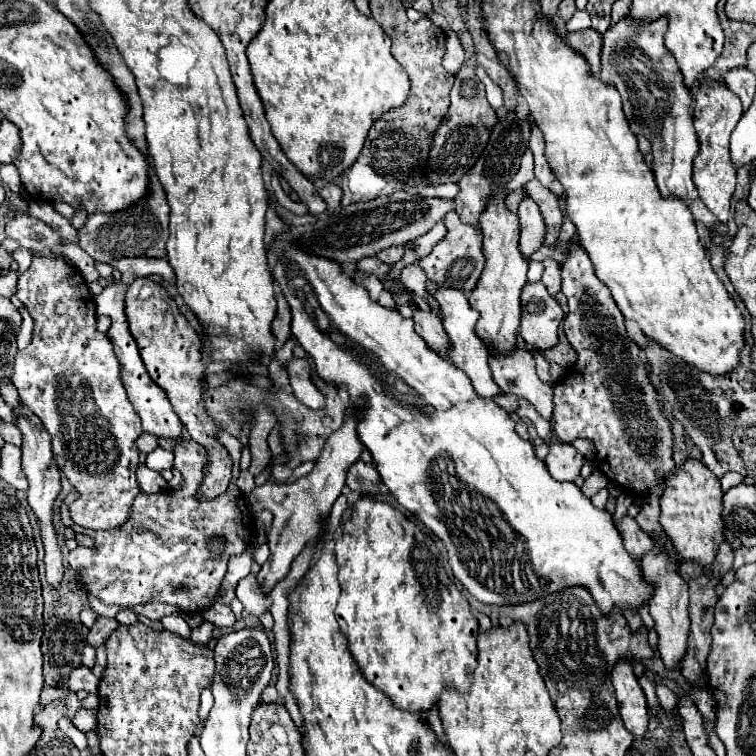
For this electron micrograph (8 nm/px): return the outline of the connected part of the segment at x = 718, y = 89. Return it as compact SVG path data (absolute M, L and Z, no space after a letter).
M703 79L693 99L693 119L699 137L699 153L693 161L693 183L707 209L721 223L727 223L729 201L735 191L735 169L729 165L729 137L743 115L741 101L735 97L735 93L729 93L729 89L725 89L725 83L713 79Z

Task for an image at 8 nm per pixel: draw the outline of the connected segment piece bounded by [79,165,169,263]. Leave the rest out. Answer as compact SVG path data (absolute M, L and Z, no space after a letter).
M151 165L151 195L141 201L141 205L127 209L125 213L95 213L87 219L85 227L79 229L79 245L95 261L109 263L121 257L167 257L167 239L169 239L169 205L163 193L161 183Z

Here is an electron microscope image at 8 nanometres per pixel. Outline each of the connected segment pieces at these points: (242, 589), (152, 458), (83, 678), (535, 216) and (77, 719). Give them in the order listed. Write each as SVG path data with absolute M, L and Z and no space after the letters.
M249 573L245 579L239 581L237 585L237 599L243 603L245 611L249 615L263 615L271 607L271 595L265 593L257 581L257 575Z
M157 447L155 451L151 451L145 459L145 463L155 469L155 471L163 471L163 469L171 469L173 467L173 453L165 451L161 447Z
M81 665L77 667L71 675L69 675L69 687L71 691L79 691L79 689L85 689L89 693L97 693L97 685L99 685L99 679L93 675L93 669Z
M525 195L523 201L519 203L519 223L521 223L521 239L519 239L519 249L525 257L529 257L535 249L543 245L543 233L545 233L545 223L541 217L541 211L537 203Z
M79 711L75 717L73 717L73 725L79 727L81 731L93 731L95 725L97 725L97 717L95 717L95 711Z

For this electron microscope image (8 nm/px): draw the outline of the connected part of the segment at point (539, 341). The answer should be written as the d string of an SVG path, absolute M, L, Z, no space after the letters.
M541 281L527 283L523 287L519 335L529 347L533 349L555 347L561 319L563 319L561 305L547 293Z

